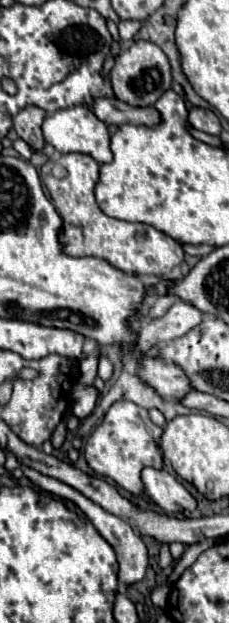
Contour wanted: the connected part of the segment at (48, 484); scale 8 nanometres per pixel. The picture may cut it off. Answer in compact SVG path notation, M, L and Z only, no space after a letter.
M35 469L24 470L24 475L31 481L31 483L35 483L37 487L41 487L43 491L47 491L47 493L53 493L53 495L57 495L57 497L61 497L61 499L67 499L67 501L73 501L83 513L85 513L85 517L95 525L95 529L101 533L101 537L115 549L115 553L117 553L117 563L119 563L119 581L121 583L125 583L125 585L131 585L131 583L137 583L137 581L141 581L143 579L143 575L145 575L145 571L147 571L147 565L149 565L149 555L147 555L147 547L145 547L145 543L143 543L143 539L139 537L139 535L135 535L133 533L133 529L129 527L129 523L127 521L123 521L121 517L115 517L115 515L111 515L111 513L107 513L107 511L103 511L99 505L95 505L93 501L89 501L85 495L81 495L79 491L75 491L75 489L71 489L69 485L65 485L65 483L61 483L61 481L57 481L57 479L53 479L53 477L47 477L47 475L41 475Z

